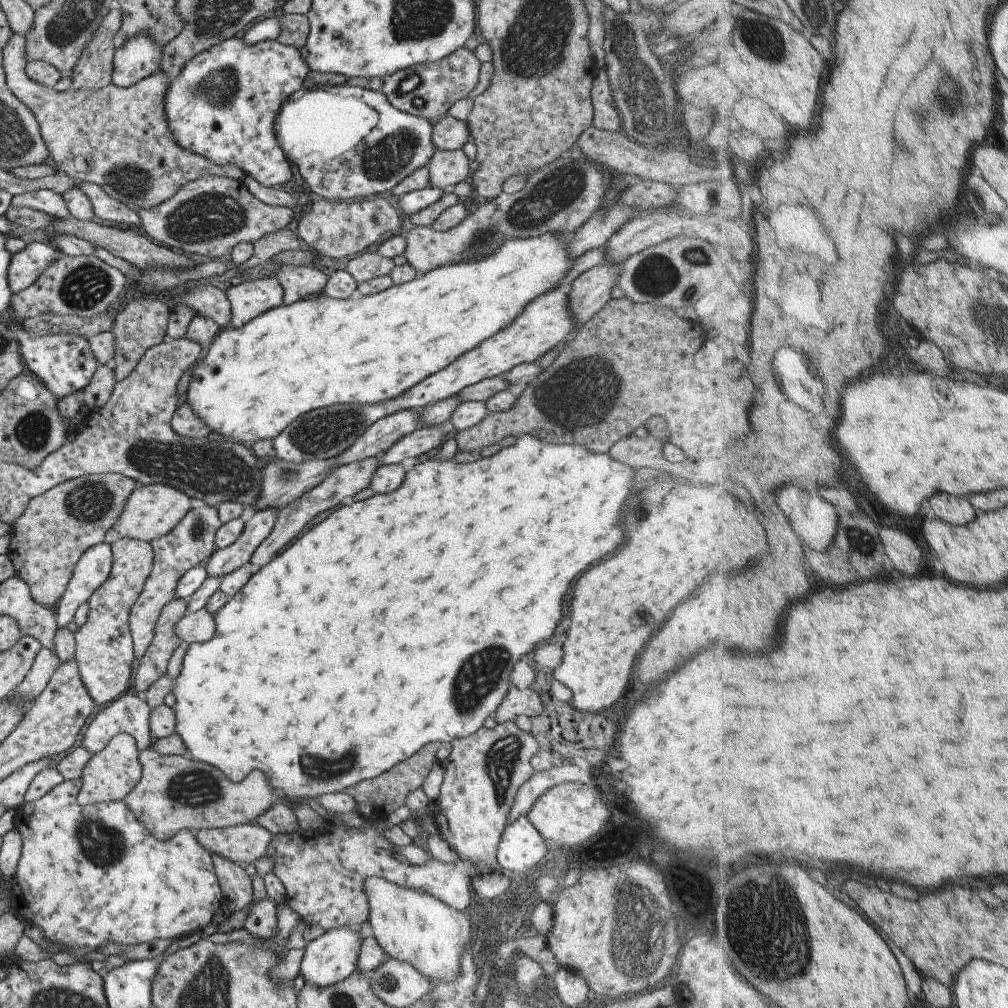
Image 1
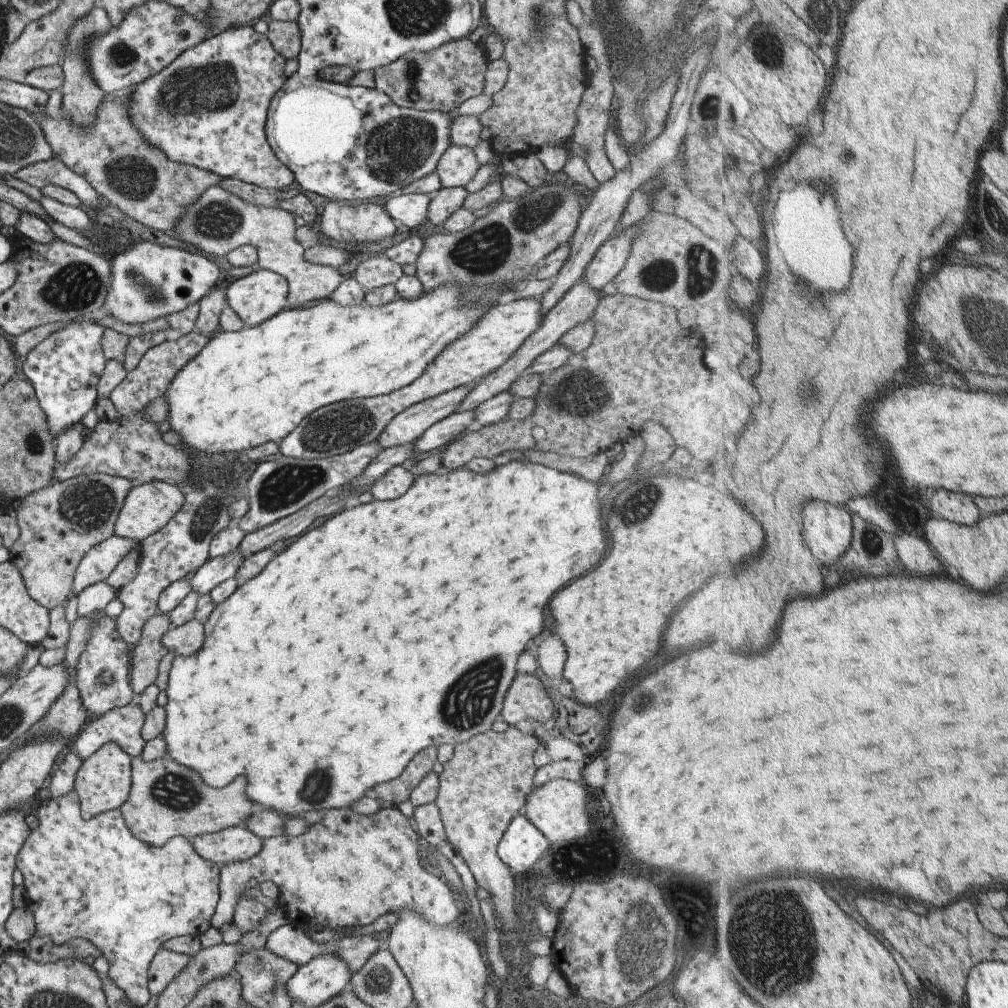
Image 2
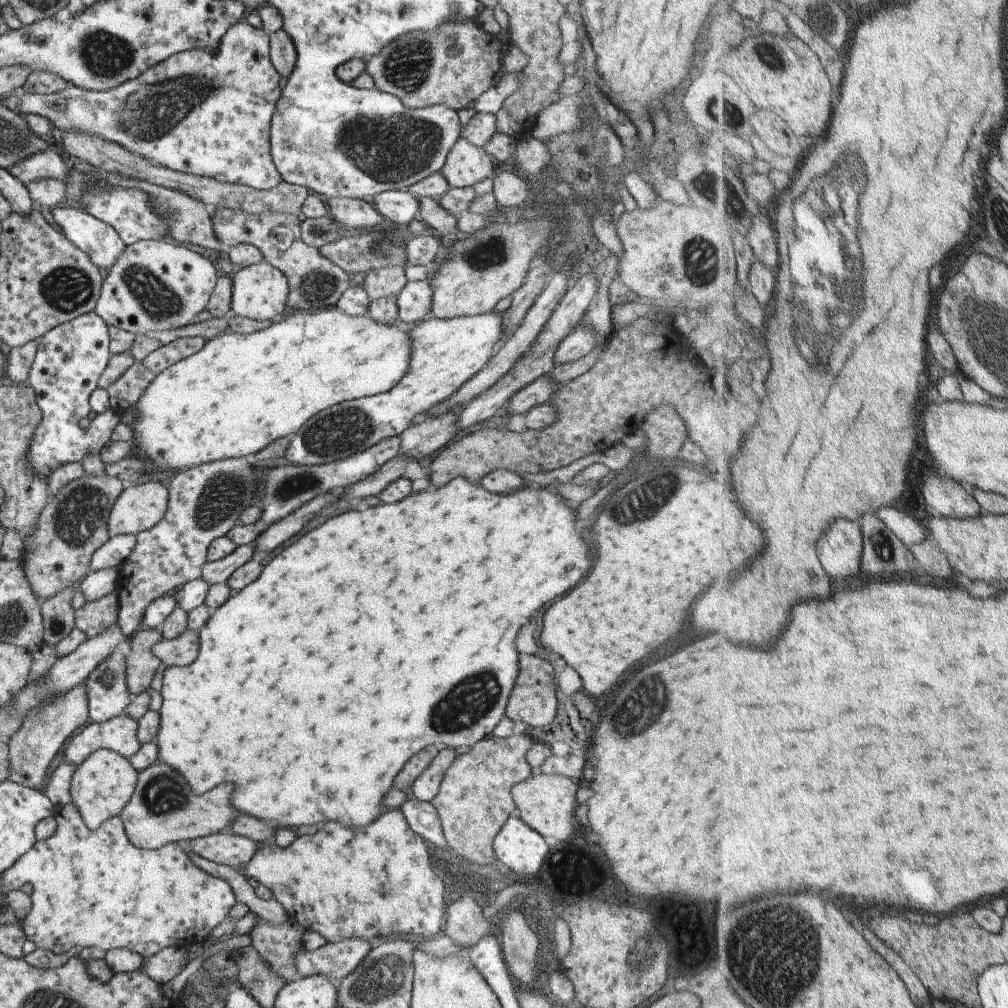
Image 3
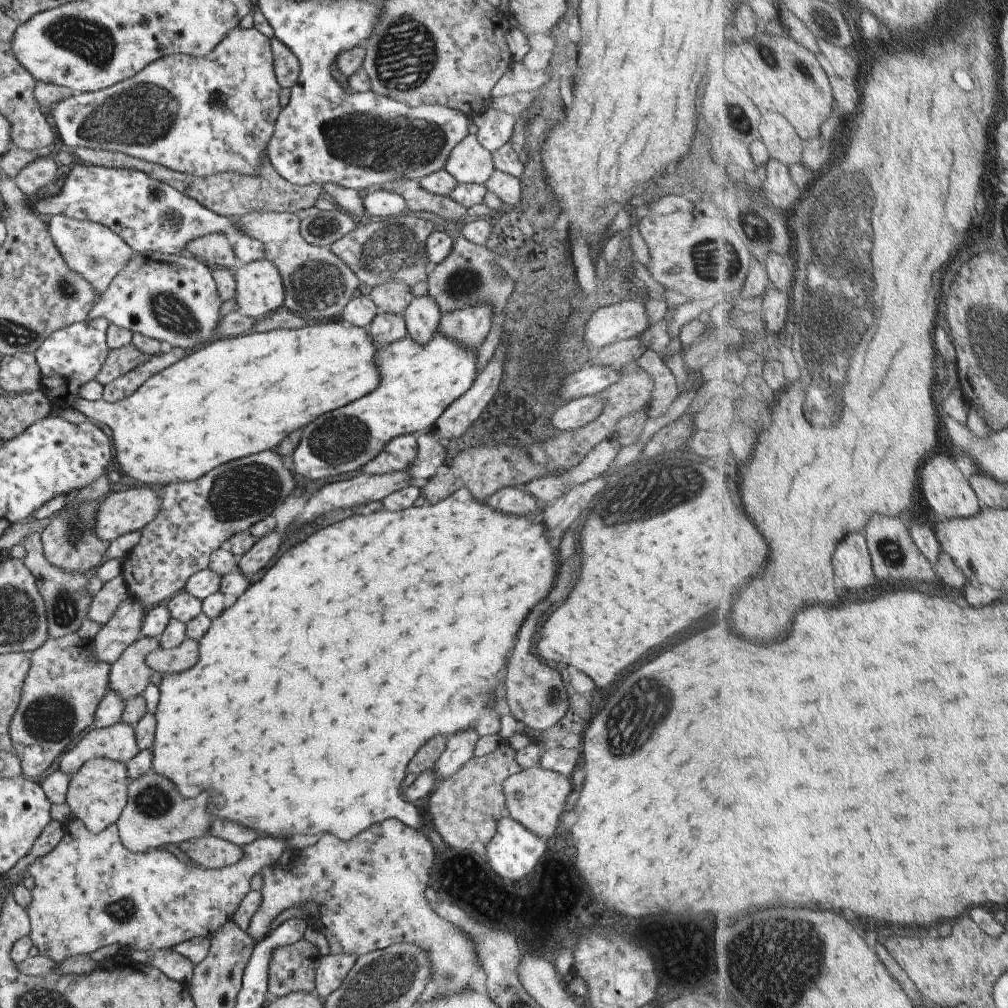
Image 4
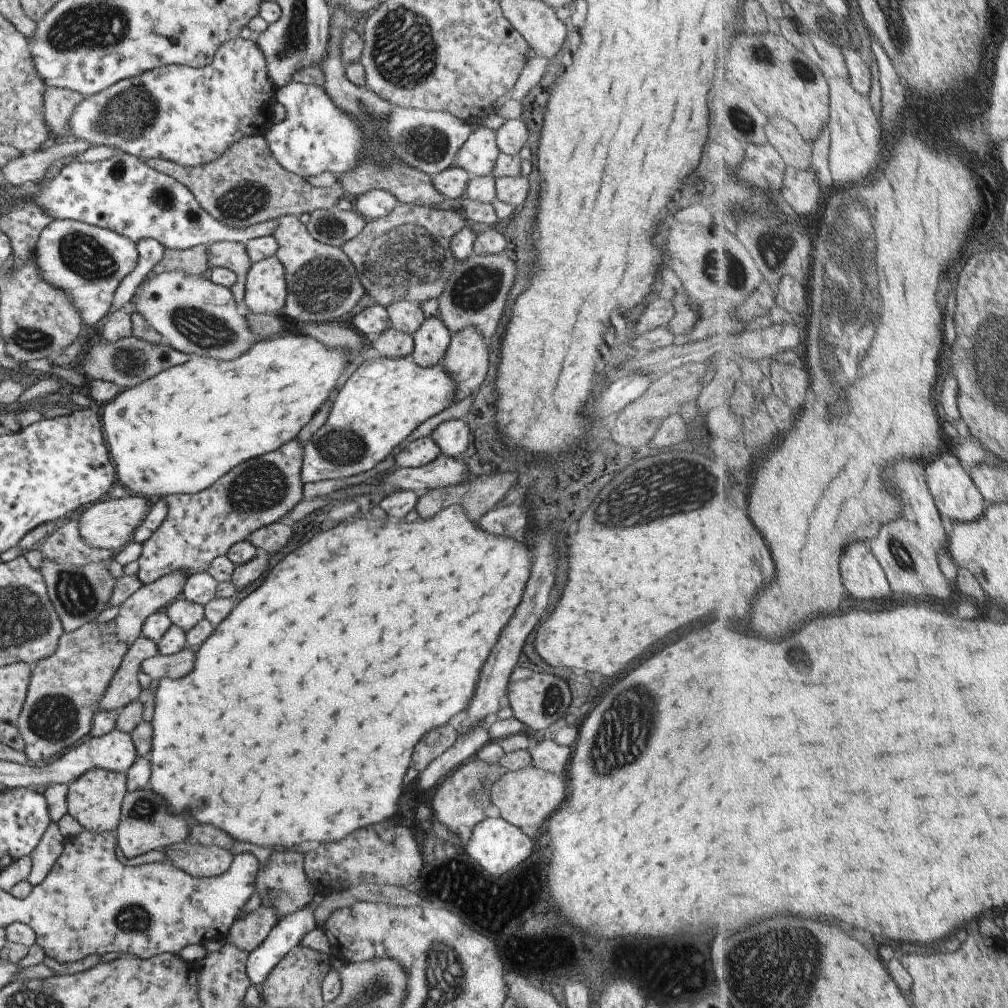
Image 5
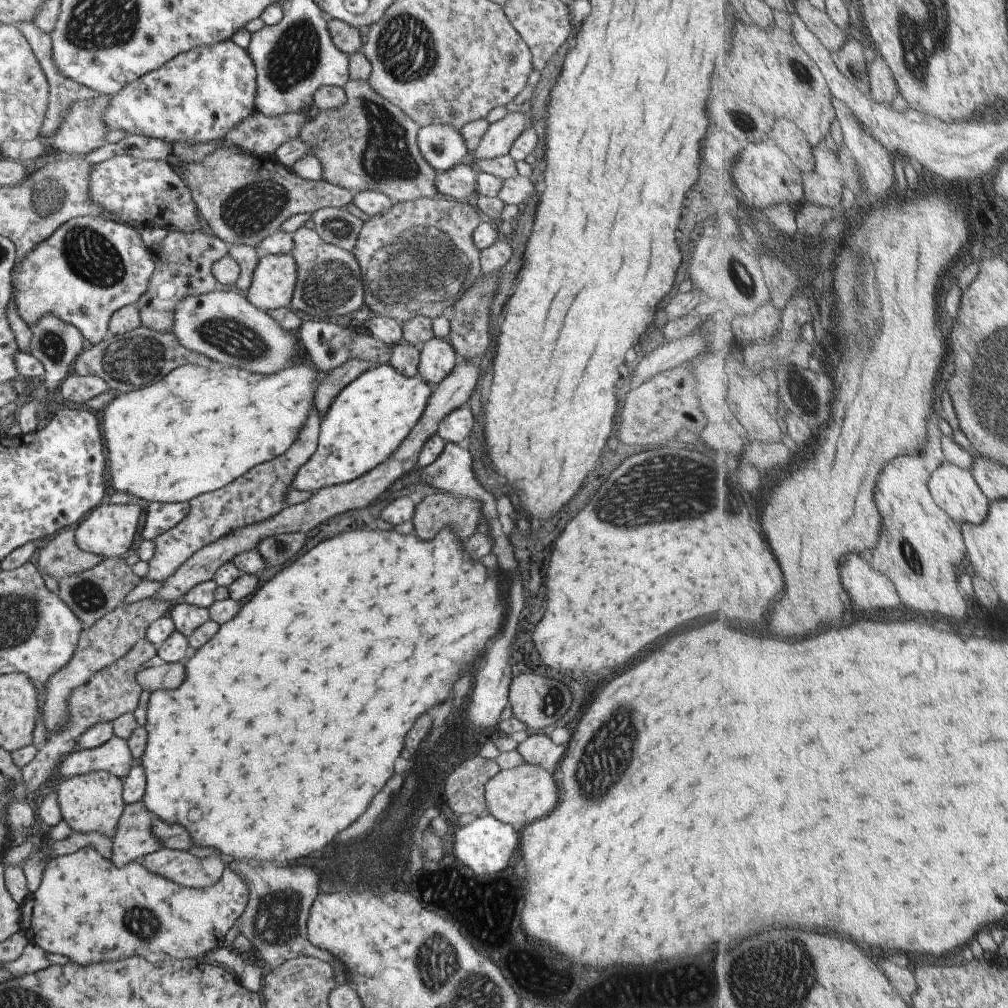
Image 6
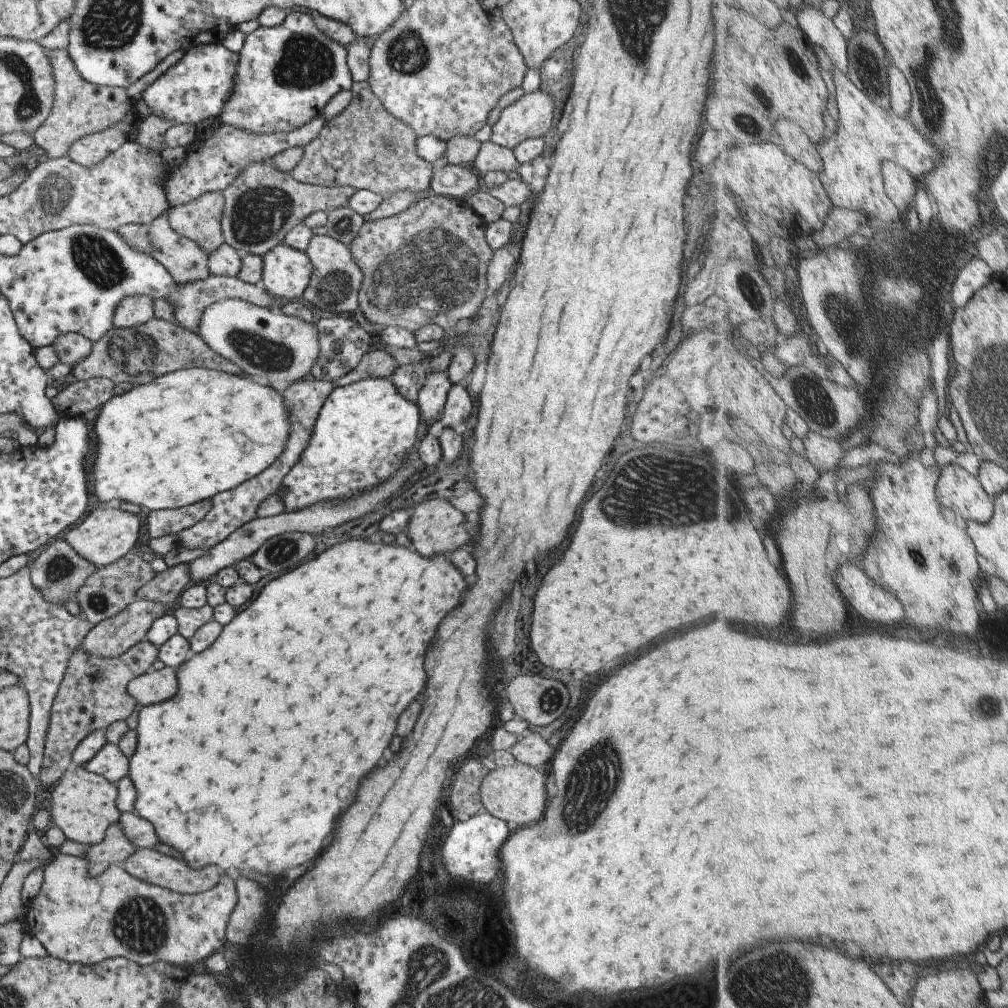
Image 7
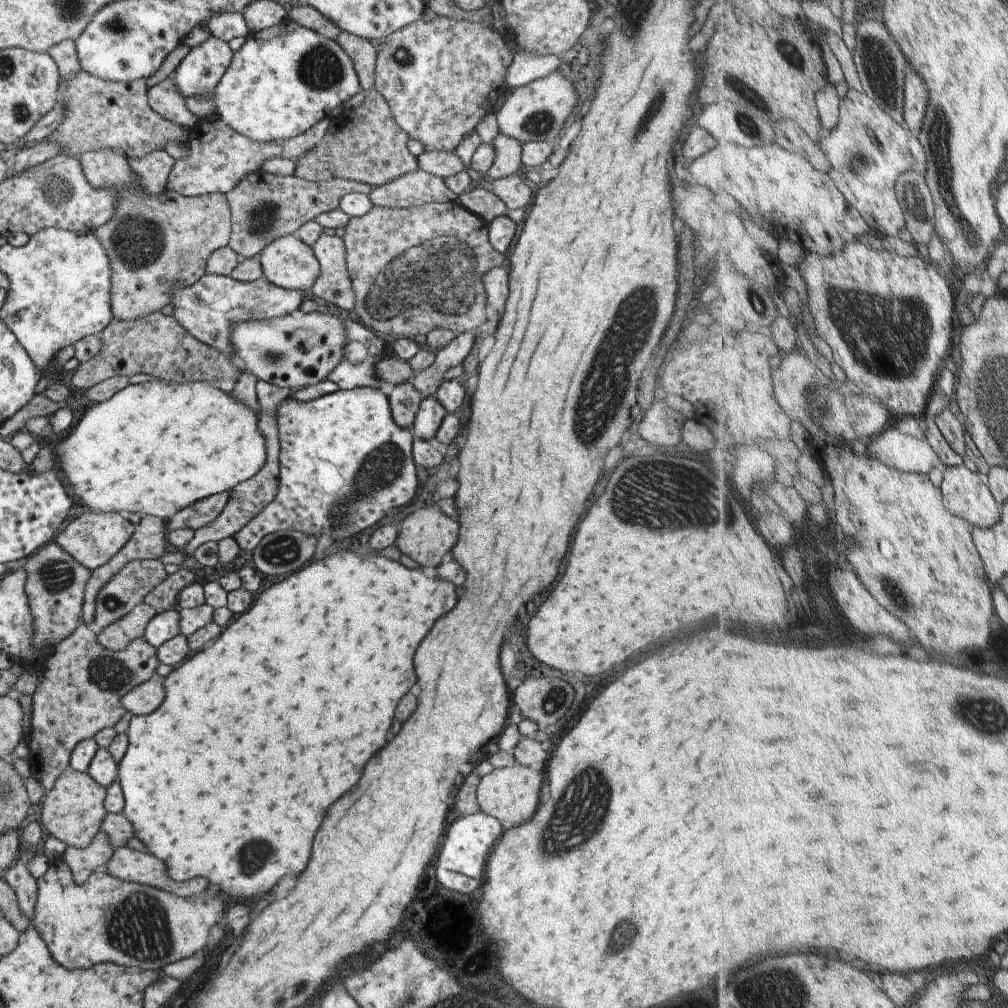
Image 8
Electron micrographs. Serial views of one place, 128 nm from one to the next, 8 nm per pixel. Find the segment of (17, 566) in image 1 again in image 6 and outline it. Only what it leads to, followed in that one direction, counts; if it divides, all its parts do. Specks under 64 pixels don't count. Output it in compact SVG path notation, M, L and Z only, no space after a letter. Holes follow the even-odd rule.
M62 529L37 552L36 568L40 575L48 574L55 580L65 575L79 573L102 562L100 555L80 550L74 542L74 530Z

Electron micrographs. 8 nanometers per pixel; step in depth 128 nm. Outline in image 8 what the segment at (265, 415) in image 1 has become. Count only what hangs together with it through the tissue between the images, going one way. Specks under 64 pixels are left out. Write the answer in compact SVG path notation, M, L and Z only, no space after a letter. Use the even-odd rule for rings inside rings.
M169 380L163 383L150 381L143 384L127 385L108 400L89 406L81 416L79 423L73 427L73 431L58 442L55 450L53 450L55 465L59 468L61 480L70 490L76 504L85 505L97 513L112 511L119 514L148 515L163 521L199 500L223 492L229 493L237 484L252 478L263 467L266 460L265 438L258 428L258 414L245 403L240 403L230 393L221 391L219 383L211 384L207 381L179 382Z

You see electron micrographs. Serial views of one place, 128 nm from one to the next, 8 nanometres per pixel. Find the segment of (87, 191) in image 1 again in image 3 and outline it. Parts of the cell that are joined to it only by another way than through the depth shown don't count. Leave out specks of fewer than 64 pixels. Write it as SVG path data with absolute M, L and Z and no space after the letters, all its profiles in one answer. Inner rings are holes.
M51 144L43 152L25 156L25 160L17 160L17 164L8 168L8 173L24 186L33 180L45 180L45 178L59 178L65 183L67 171L63 166L63 160Z

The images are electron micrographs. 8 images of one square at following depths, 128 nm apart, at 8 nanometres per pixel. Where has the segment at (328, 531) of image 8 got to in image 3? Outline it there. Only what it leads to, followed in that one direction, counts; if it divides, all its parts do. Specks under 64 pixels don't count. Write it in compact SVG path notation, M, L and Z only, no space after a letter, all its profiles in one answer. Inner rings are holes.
M492 311L481 316L461 316L451 320L427 316L408 330L411 356L405 376L381 394L335 404L305 420L305 424L289 436L291 440L285 449L285 458L293 464L323 466L363 452L379 440L400 435L413 420L455 394L463 382L487 364L496 349L495 342L503 336L501 316Z

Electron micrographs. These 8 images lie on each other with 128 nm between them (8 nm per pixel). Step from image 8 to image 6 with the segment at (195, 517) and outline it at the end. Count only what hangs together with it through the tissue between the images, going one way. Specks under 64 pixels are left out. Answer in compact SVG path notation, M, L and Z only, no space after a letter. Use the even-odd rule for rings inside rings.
M151 502L145 505L143 522L139 525L139 536L145 541L153 540L159 534L178 524L188 511L185 503Z

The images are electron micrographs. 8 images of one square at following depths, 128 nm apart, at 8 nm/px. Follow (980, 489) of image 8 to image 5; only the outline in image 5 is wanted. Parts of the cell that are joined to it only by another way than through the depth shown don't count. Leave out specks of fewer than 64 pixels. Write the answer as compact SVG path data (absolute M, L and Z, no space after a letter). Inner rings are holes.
M953 452L930 460L926 470L929 490L947 522L975 522L985 514L985 509L989 505L986 498L981 494L980 488L977 488L972 475Z

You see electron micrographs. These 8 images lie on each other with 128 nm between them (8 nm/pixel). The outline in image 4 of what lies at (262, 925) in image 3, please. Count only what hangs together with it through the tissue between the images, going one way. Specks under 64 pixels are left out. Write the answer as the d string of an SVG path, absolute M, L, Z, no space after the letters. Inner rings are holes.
M304 939L271 952L266 982L268 999L291 992L316 992L315 973L320 952Z

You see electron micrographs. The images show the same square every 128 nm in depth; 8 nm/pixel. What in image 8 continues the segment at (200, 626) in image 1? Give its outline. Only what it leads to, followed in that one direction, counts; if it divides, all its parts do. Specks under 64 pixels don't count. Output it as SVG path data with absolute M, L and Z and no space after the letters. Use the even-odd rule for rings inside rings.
M163 677L159 678L159 680L148 679L136 685L120 699L121 706L125 711L129 711L133 715L150 714L161 704L161 700L165 696L162 683Z

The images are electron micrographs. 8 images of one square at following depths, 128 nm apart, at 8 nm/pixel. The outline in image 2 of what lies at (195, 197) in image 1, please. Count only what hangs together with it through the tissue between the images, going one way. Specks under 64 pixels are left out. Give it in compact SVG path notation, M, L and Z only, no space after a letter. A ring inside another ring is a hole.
M211 185L201 196L185 206L183 214L177 218L175 226L173 226L173 234L175 237L185 244L193 244L197 246L201 252L205 254L215 254L217 256L226 256L226 254L241 245L251 245L256 250L258 266L261 269L267 269L282 276L287 283L287 296L285 299L285 309L292 309L301 306L310 305L318 300L329 299L331 293L343 282L343 278L335 268L323 266L319 264L311 264L303 258L305 249L297 240L295 240L295 224L294 216L283 210L283 208L265 208L265 206L253 206L243 202L241 198L225 192L219 186Z

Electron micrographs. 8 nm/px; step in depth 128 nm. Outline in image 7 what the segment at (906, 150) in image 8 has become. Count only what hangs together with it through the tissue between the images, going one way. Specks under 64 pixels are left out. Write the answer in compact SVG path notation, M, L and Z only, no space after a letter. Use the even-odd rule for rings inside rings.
M834 66L832 77L836 91L839 117L837 132L817 143L815 150L823 163L819 180L828 193L833 206L862 209L877 218L879 224L901 224L901 210L885 192L885 176L882 176L881 160L893 160L907 168L913 176L922 180L942 160L940 150L926 138L909 117L899 118L891 109L878 106L864 94L841 70Z

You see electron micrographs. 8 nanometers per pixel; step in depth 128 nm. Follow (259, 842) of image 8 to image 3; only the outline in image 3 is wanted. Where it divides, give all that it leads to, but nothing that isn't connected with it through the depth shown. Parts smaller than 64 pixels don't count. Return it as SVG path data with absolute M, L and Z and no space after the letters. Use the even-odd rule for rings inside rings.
M453 478L449 480L449 484L441 486L441 488L435 488L433 492L425 490L425 492L417 492L417 494L411 493L409 498L403 498L399 500L397 504L381 504L375 507L367 508L367 512L357 512L351 506L350 508L342 509L338 514L329 518L321 526L305 532L303 536L297 538L293 544L289 544L287 548L283 548L273 560L269 560L265 566L261 569L259 576L238 590L231 593L230 597L217 608L212 611L212 614L205 622L205 626L198 632L198 653L195 660L187 666L170 666L165 667L162 675L162 686L160 689L161 705L158 710L159 722L158 730L156 734L156 747L157 747L157 761L160 761L167 766L171 766L173 770L181 772L181 776L185 780L189 780L189 788L193 788L197 794L201 792L207 792L209 788L221 784L221 782L233 782L235 790L233 790L233 806L239 810L239 812L247 812L245 816L251 816L251 818L259 818L263 822L269 823L275 826L275 828L291 830L297 829L299 826L315 824L319 826L319 822L325 822L325 820L339 820L341 824L347 824L347 828L363 828L363 826L369 826L375 818L379 818L383 812L389 812L391 808L385 808L381 806L381 800L383 796L389 792L393 784L393 779L397 776L400 768L404 767L404 764L415 754L419 752L421 748L427 748L431 744L425 744L427 742L433 742L433 740L439 740L436 746L452 746L453 748L461 746L473 746L476 742L479 742L485 737L491 736L491 730L495 728L495 725L505 712L506 702L511 692L513 682L517 676L517 650L515 650L515 636L517 632L527 624L531 622L531 616L535 610L539 610L543 604L551 602L553 598L561 596L563 592L567 592L573 584L577 584L583 574L589 570L591 566L591 558L589 558L589 544L587 540L583 538L583 532L577 530L577 518L575 518L575 510L571 506L565 504L563 498L559 498L557 492L551 490L552 486L545 486L536 483L531 483L528 486L521 486L509 494L491 494L487 492L481 485L471 484L465 478ZM413 799L397 806L397 810L403 814L407 826L415 834L418 834L433 851L447 848L441 832L437 811L431 806L430 802Z

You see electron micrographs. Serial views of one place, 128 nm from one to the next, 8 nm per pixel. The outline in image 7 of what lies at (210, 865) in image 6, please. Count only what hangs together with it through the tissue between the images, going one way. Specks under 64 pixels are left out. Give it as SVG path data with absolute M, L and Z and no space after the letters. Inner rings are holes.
M137 848L120 865L133 878L139 878L139 880L145 880L145 882L151 882L151 884L157 884L161 888L169 888L169 890L175 890L181 894L205 892L207 888L210 889L211 886L216 885L221 880L221 870L217 870L217 866L203 866L199 870L191 870L183 860L176 860L171 856L165 856L161 852L147 848Z

